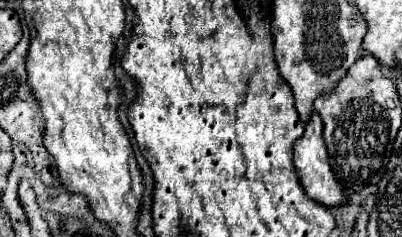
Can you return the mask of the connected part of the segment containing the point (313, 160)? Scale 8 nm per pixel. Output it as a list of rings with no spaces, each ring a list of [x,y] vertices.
[[[314,113],[306,125],[306,131],[302,135],[300,141],[296,141],[294,145],[294,165],[296,165],[296,171],[300,175],[300,183],[304,187],[304,191],[314,199],[318,201],[320,205],[332,209],[332,207],[340,207],[340,205],[346,205],[348,203],[348,197],[342,189],[342,185],[336,181],[334,173],[332,173],[332,167],[328,163],[328,151],[326,151],[326,145],[324,145],[324,137],[322,137],[322,121],[318,117],[318,113]]]

